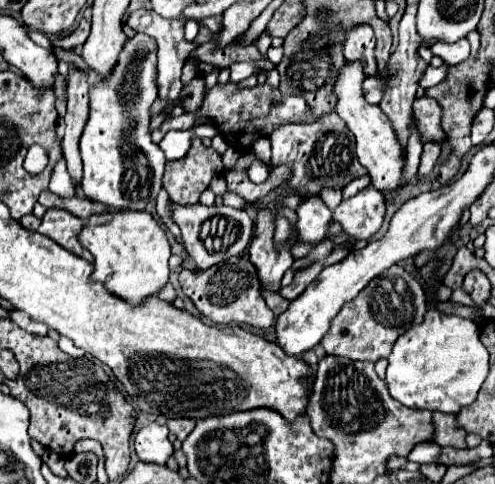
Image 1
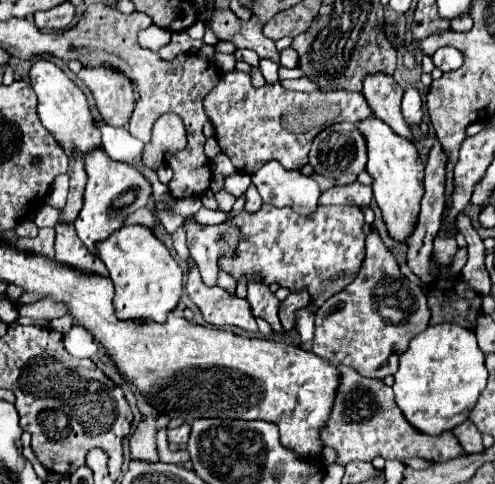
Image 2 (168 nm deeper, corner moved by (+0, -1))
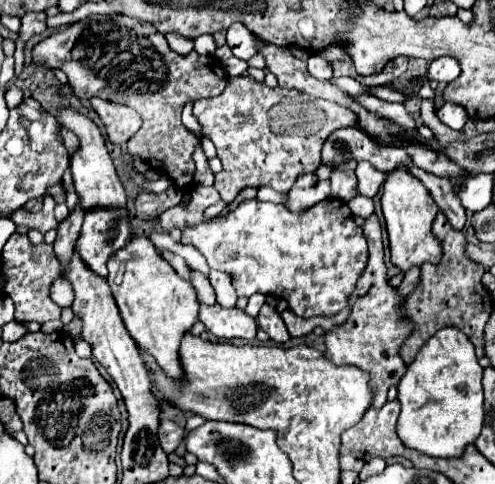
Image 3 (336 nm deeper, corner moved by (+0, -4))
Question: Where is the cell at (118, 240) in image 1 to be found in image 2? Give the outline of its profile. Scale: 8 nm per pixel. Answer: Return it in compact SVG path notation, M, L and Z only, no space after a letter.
M124 226L116 236L110 236L100 244L98 258L106 264L110 280L114 282L116 296L116 316L120 320L142 322L152 318L154 322L164 324L168 314L178 306L182 296L184 272L170 256L168 248L152 234L146 226Z

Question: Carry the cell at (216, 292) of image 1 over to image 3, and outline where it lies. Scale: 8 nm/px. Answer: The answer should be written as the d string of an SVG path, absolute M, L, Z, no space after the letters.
M200 305L200 321L206 325L206 329L216 335L216 337L224 337L224 339L232 339L232 337L242 337L242 339L254 339L258 325L254 321L254 317L246 315L242 309L238 307L220 307L216 305Z

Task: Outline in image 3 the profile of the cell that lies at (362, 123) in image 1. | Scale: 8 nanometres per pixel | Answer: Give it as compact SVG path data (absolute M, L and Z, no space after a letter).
M404 165L396 167L392 173L386 173L386 181L382 185L382 213L390 239L392 263L396 267L408 271L412 265L422 265L424 261L440 261L440 241L432 235L432 221L438 213L438 207L432 203L432 197L428 197L424 183L406 171Z

